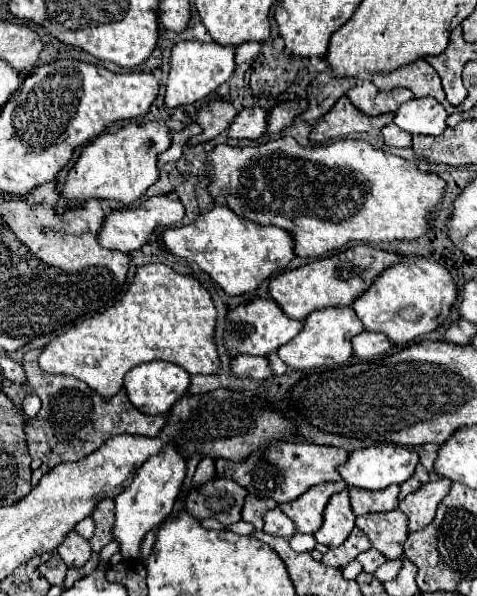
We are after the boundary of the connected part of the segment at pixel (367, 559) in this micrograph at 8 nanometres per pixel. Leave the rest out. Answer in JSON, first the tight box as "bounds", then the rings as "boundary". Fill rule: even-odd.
{"bounds":[356,549,386,573],"boundary":[[[370,549],[370,551],[360,553],[360,555],[356,557],[356,561],[362,563],[362,567],[364,567],[366,573],[374,573],[382,563],[386,563],[384,555],[382,555],[380,551],[376,551],[376,549]]]}

